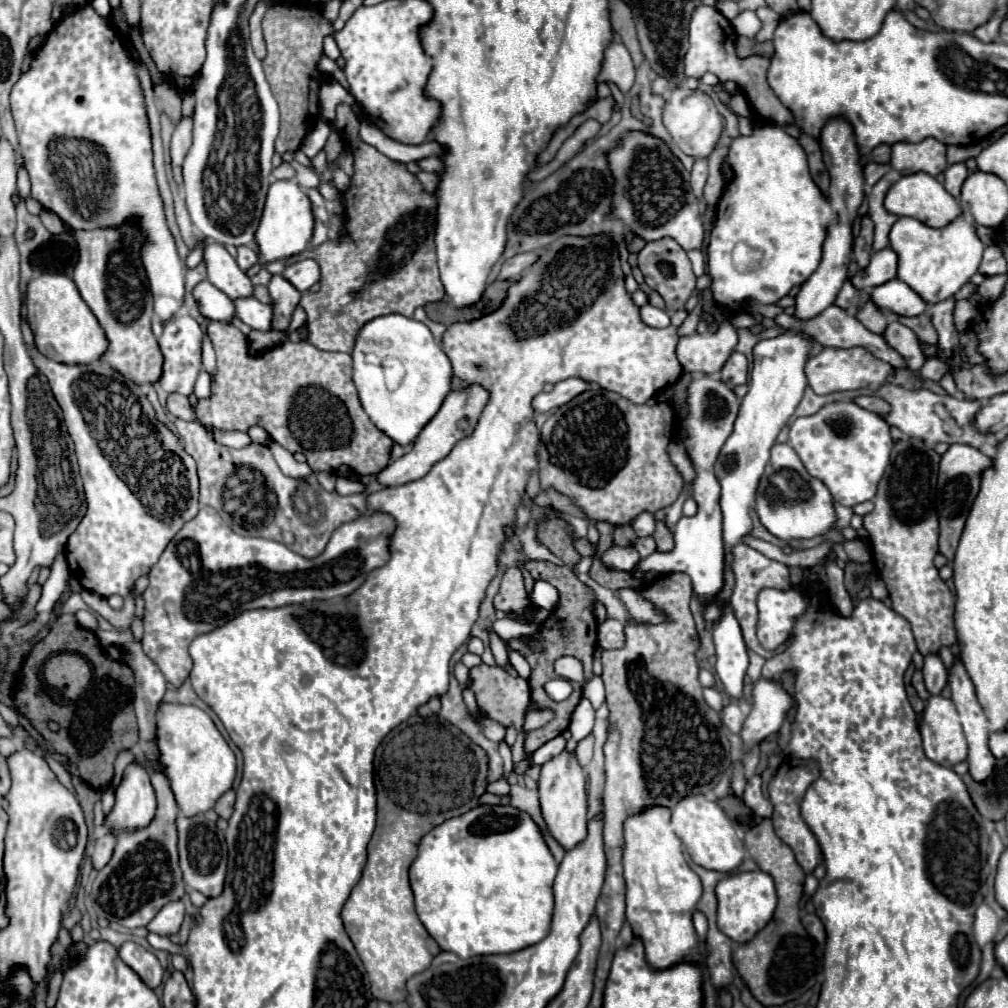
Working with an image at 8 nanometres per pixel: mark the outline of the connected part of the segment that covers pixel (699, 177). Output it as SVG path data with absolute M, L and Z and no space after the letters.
M697 159L691 169L691 189L693 189L693 195L697 197L697 201L703 199L705 181L707 181L707 163L705 163L705 159Z

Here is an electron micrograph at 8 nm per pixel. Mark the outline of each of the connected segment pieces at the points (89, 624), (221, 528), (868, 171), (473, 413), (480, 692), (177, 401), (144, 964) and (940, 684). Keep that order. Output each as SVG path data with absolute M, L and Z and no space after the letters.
M79 611L75 617L77 617L79 625L85 627L85 629L89 629L89 631L97 631L99 629L97 627L97 619L95 619L95 615L91 611Z
M203 507L195 521L189 521L167 545L159 561L149 573L149 587L143 593L145 617L143 617L143 651L145 655L161 669L165 679L179 687L191 673L193 661L187 653L189 643L207 631L213 631L239 613L259 607L283 607L293 603L305 603L313 599L337 599L353 593L371 573L371 569L387 561L387 529L391 529L391 517L367 517L363 515L357 521L345 523L335 529L325 551L313 559L303 557L283 543L261 539L261 537L243 537L231 531L231 527L221 519L221 515Z
M871 161L871 163L863 169L865 185L867 185L867 187L873 187L887 171L889 171L889 165L879 165L879 163L873 163L873 161Z
M471 385L469 389L459 389L459 391L451 391L441 409L437 411L437 415L423 427L423 431L417 435L413 449L409 453L405 453L401 459L391 461L385 469L381 469L375 479L377 483L381 483L383 487L393 487L393 485L403 485L409 481L417 481L421 477L425 477L429 473L429 469L441 461L443 457L449 455L449 451L453 449L453 445L471 435L475 429L475 421L479 419L479 413L483 409L483 405L487 403L487 391L481 385Z
M479 665L471 669L471 689L475 691L477 697L477 713L483 717L489 717L491 721L503 725L505 729L515 727L517 731L523 729L525 715L531 705L531 693L529 693L529 683L521 677L505 675L505 669L501 667L489 667L489 665Z
M169 395L167 399L167 409L169 413L173 413L175 417L183 419L183 421L195 421L195 413L193 413L193 407L189 403L189 399L185 395Z
M127 941L119 949L119 957L141 977L141 981L147 987L155 989L161 983L161 979L163 979L163 967L159 965L157 957L151 951L143 949L137 943Z
M935 653L925 655L925 663L923 663L923 677L925 677L927 691L929 691L931 695L941 693L941 689L943 689L943 687L945 687L945 683L947 683L947 669L945 669L943 661L939 659L939 655L935 655Z

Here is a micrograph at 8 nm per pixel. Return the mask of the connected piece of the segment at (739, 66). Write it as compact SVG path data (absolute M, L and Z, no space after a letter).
M699 7L695 9L695 13L691 15L691 25L689 25L689 51L685 55L685 75L687 77L697 77L701 79L703 73L715 73L719 77L719 81L735 81L745 95L749 97L753 109L757 111L757 115L769 123L775 125L785 125L785 123L793 123L791 113L779 103L779 99L773 95L773 91L767 85L765 73L769 67L769 59L765 57L747 57L747 59L739 59L735 55L735 31L729 25L729 21L715 9L715 7Z

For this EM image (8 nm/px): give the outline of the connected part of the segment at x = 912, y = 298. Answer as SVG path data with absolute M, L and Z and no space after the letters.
M891 279L879 287L873 287L869 299L881 311L891 311L895 315L907 315L907 317L921 315L927 307L927 303L901 279Z

